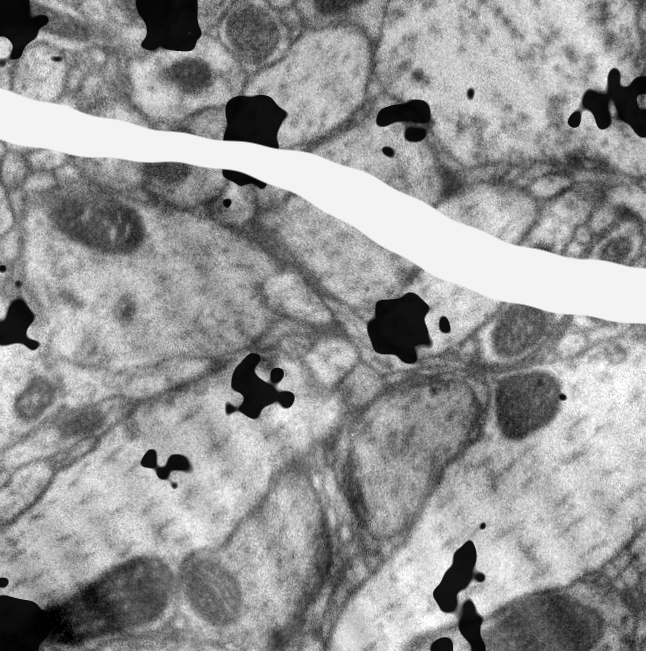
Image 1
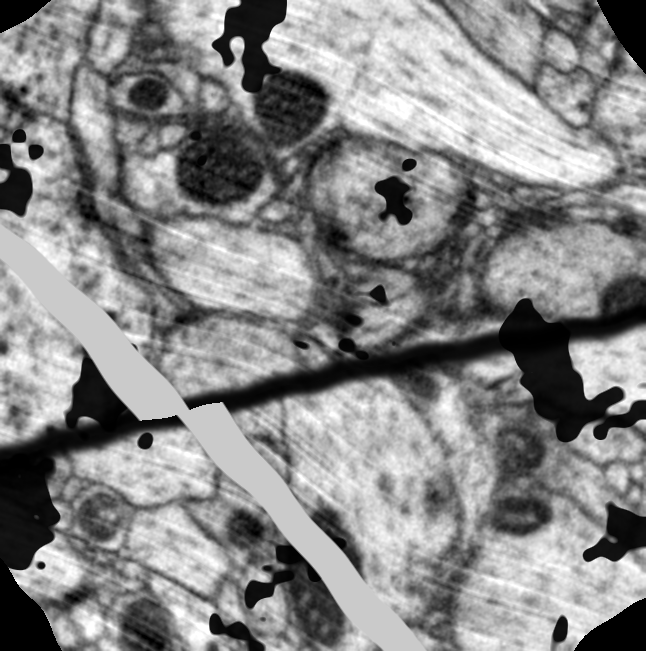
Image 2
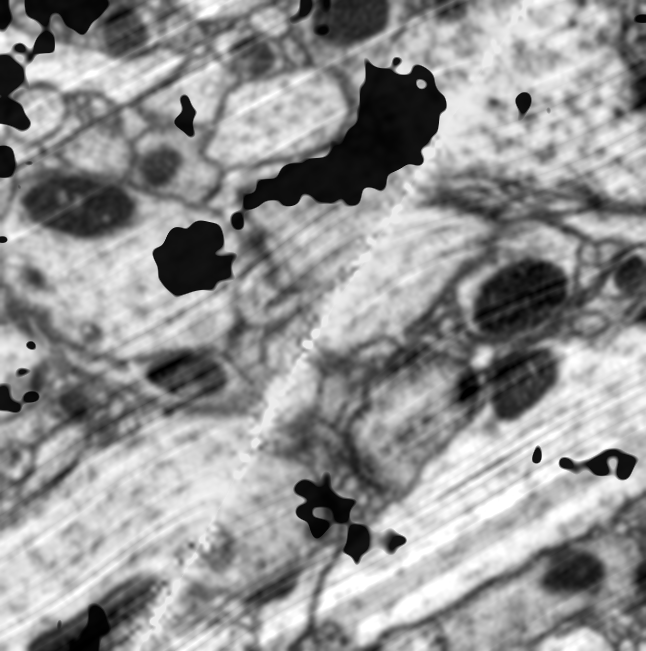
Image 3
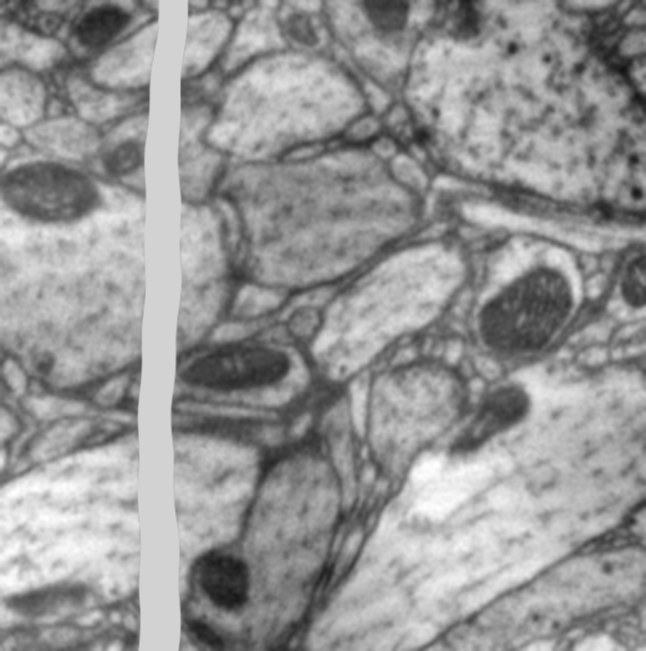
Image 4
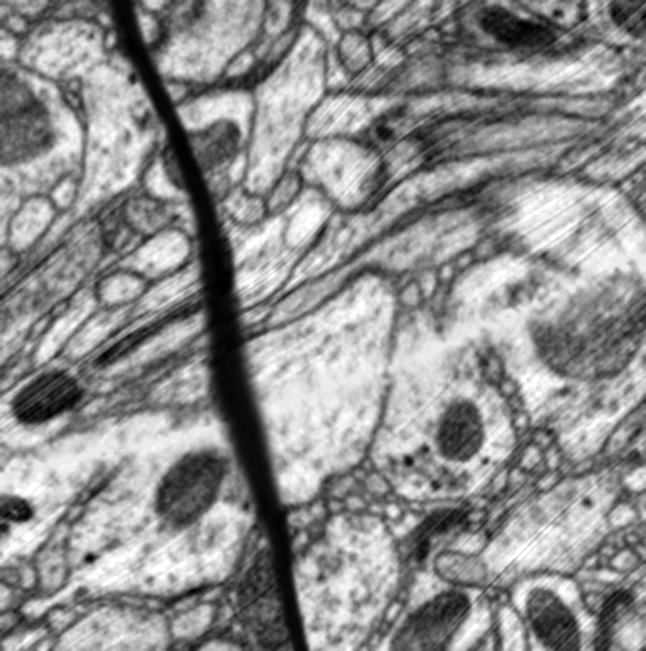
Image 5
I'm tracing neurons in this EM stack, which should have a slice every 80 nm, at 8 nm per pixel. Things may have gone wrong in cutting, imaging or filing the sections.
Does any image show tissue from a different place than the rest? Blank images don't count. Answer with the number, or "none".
5

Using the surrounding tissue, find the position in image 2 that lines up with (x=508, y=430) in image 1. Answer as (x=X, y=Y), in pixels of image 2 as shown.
(x=315, y=100)

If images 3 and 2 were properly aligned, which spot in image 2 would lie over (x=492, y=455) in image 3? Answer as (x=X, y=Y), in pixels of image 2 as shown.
(x=369, y=87)

